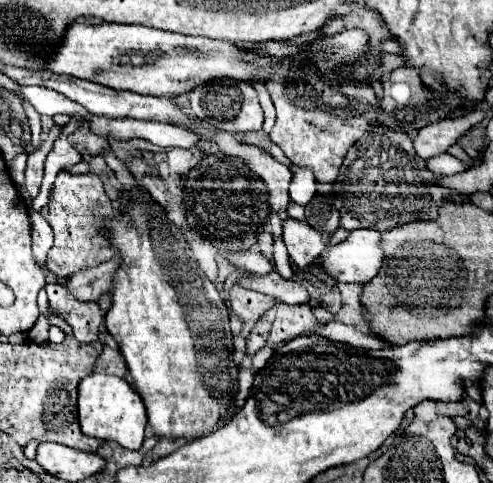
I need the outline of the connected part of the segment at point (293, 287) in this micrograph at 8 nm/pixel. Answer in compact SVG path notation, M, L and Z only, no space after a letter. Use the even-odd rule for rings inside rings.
M270 272L266 276L256 276L256 274L244 276L238 284L250 290L268 294L278 302L286 302L286 304L304 304L310 300L310 294L308 290L304 290L302 284L294 280L284 280L278 272Z

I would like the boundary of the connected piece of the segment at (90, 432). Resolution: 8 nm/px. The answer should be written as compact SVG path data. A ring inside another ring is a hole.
M88 374L78 386L78 418L86 436L114 440L128 450L140 450L146 428L146 408L142 398L120 376Z

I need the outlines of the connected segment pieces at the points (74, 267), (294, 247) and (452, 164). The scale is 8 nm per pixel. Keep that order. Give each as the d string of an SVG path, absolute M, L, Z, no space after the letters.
M62 170L54 182L48 208L48 222L54 230L54 246L46 258L50 272L56 276L70 276L86 266L98 266L114 256L114 250L108 246L106 238L100 232L100 218L114 216L112 202L104 192L100 176L92 172L70 174L68 170Z
M290 218L284 222L284 244L288 248L290 258L300 268L308 268L314 256L318 256L326 246L326 238L314 228L310 228L306 222Z
M440 154L440 156L434 156L426 162L428 162L428 168L438 176L452 176L452 174L460 174L460 172L468 170L466 162L450 156L450 154Z

